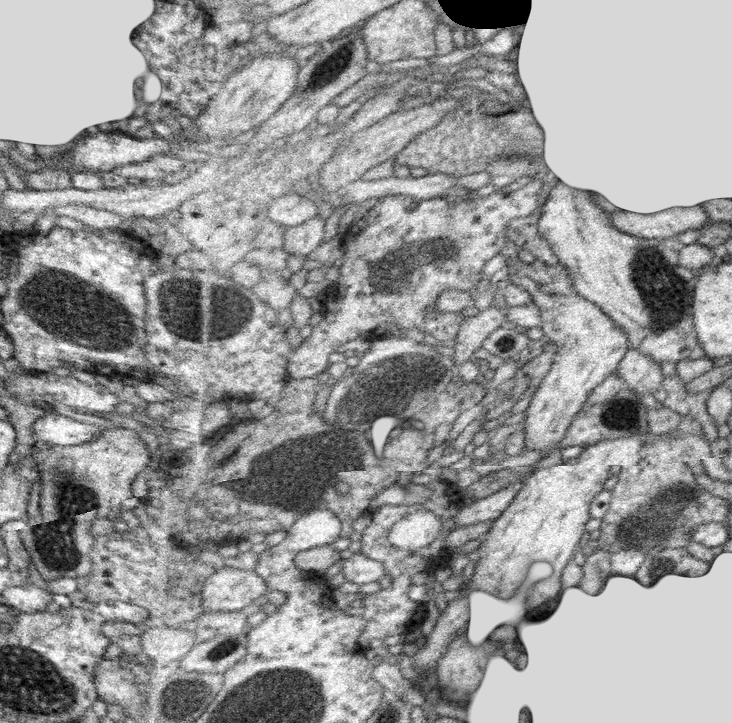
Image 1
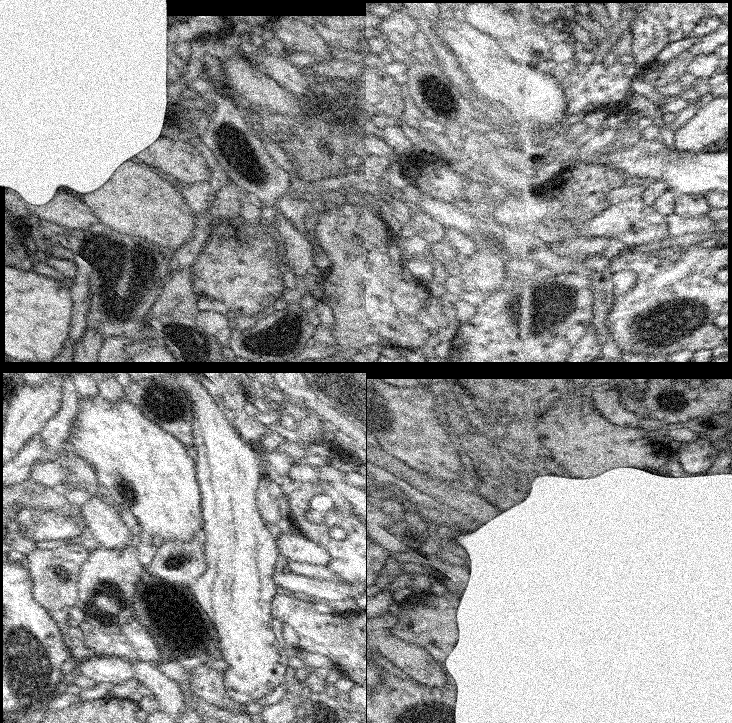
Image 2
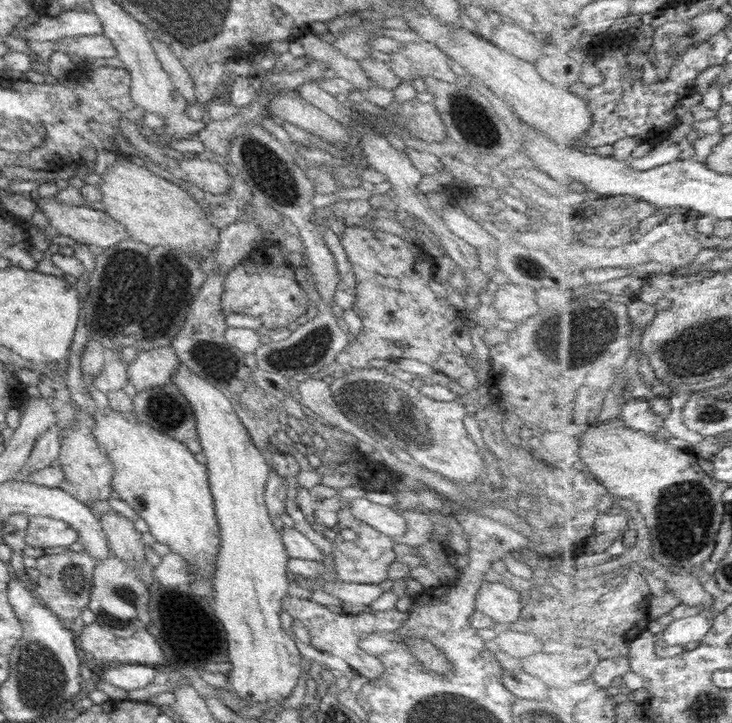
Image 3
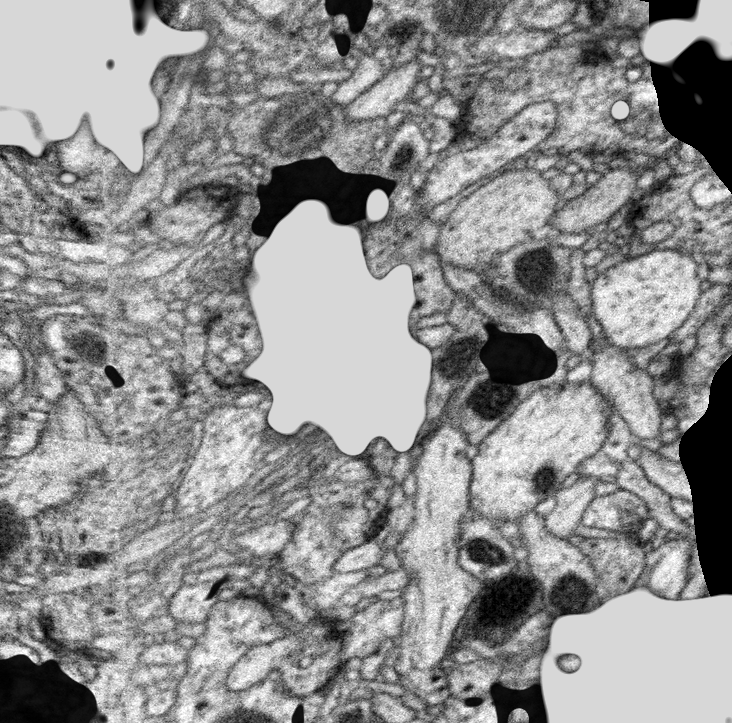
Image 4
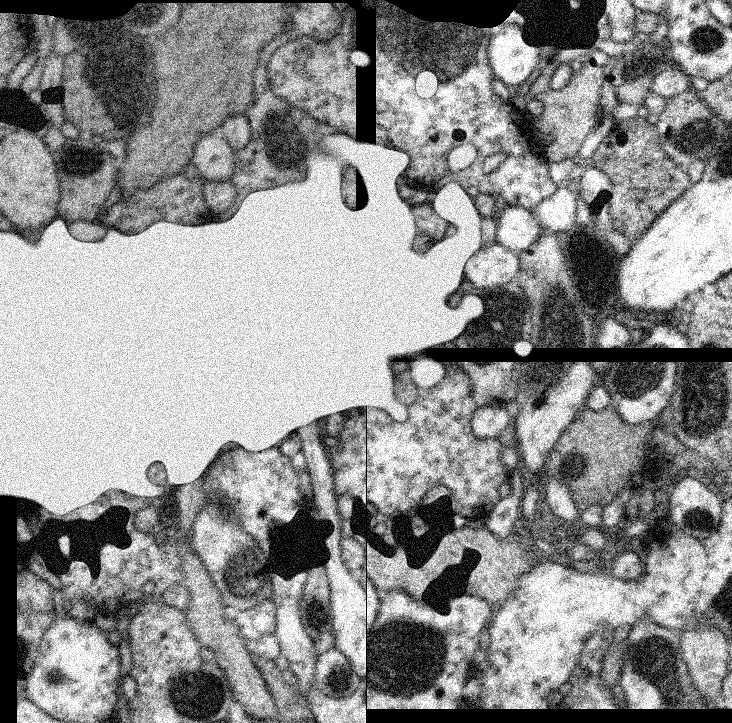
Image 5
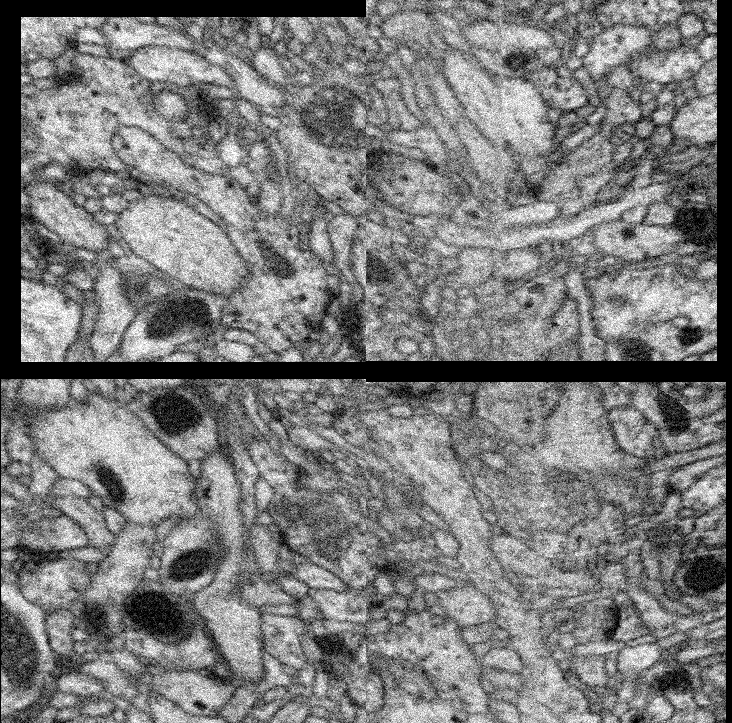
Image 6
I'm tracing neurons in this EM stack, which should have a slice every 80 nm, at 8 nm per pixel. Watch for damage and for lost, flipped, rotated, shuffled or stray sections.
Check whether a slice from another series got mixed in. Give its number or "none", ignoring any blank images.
5

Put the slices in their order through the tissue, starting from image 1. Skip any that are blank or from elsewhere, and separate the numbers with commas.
1, 3, 2, 4, 6

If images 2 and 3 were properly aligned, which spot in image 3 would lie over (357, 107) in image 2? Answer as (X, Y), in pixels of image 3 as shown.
(385, 121)

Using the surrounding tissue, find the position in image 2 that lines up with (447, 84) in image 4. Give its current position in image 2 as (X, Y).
(186, 70)

